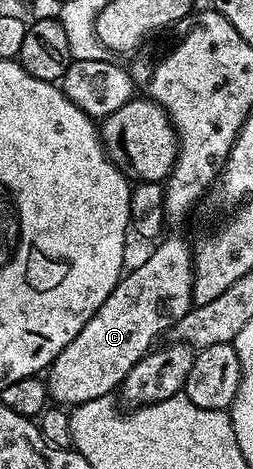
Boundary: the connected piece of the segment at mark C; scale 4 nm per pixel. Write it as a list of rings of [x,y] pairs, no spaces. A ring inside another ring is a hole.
[[[167,236],[159,240],[158,245],[151,251],[150,257],[146,257],[134,270],[127,272],[122,280],[100,303],[100,311],[80,327],[80,335],[56,355],[56,359],[50,364],[48,370],[48,393],[54,397],[59,406],[73,407],[80,403],[88,403],[92,399],[111,396],[121,386],[122,381],[136,367],[140,358],[151,352],[154,340],[167,331],[170,331],[174,324],[184,318],[186,312],[192,306],[192,283],[194,282],[194,270],[192,268],[192,255],[190,249],[176,237]]]

